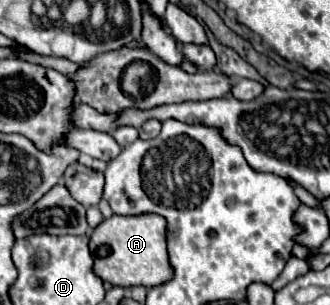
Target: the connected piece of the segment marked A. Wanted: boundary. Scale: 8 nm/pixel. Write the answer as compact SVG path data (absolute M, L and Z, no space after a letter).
M154 213L136 217L112 215L110 219L104 219L92 231L90 253L94 257L94 273L110 285L154 287L172 277L166 251L166 219Z

